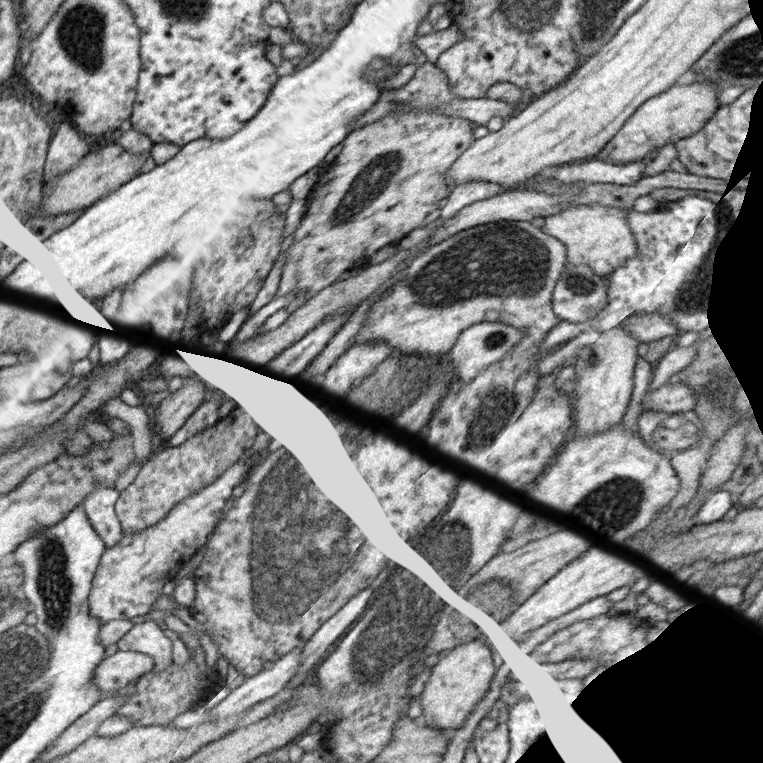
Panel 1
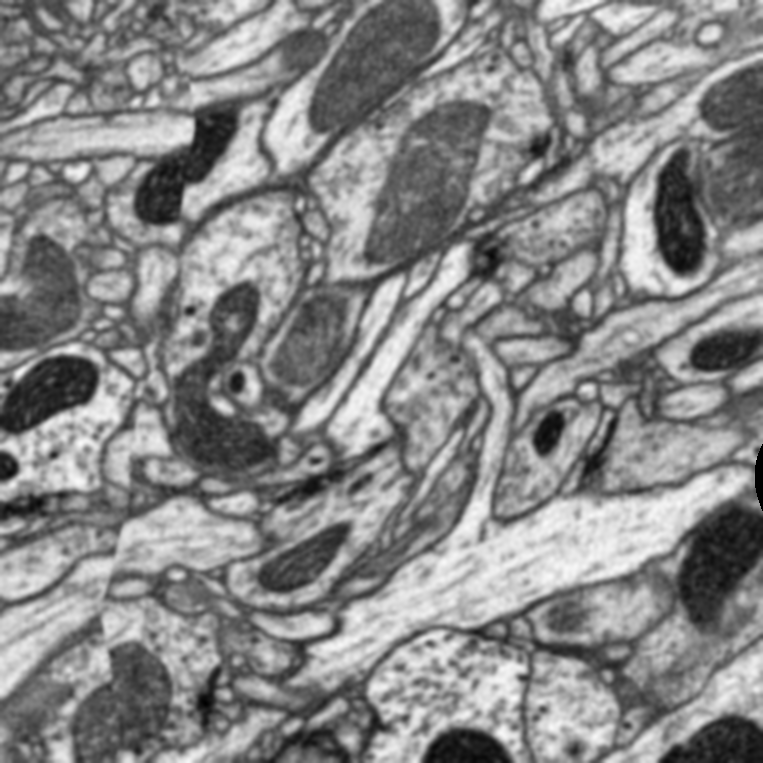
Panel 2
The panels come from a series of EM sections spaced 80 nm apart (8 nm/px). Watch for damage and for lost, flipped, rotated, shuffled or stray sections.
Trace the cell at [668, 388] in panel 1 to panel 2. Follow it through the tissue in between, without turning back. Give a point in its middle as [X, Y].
[116, 288]

